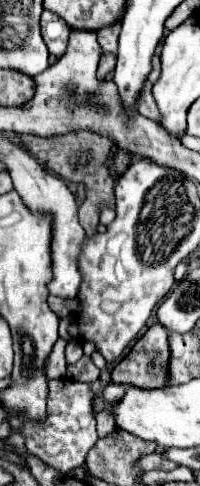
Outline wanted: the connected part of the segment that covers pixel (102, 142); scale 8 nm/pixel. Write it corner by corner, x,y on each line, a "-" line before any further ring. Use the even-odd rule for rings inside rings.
76,130
76,132
68,132
64,136
48,136
48,138
20,134
20,140
22,140
24,148
30,154
34,154
34,158
40,160
46,168
50,164
50,170
54,174
58,174
70,182
80,180
86,186
86,200
82,202
80,210
78,210
78,218
80,218
80,226
86,230
86,234
94,234
98,228
100,202
114,204
114,180
104,164
114,146
114,140
110,140
108,136
102,136
98,132
92,132
92,130

